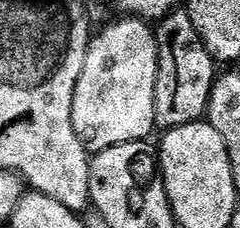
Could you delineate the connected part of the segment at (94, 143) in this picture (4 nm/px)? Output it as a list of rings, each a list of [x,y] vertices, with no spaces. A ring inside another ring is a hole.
[[[133,19],[134,21],[114,21],[107,29],[102,29],[93,34],[90,39],[90,46],[86,52],[84,59],[84,71],[80,71],[80,79],[76,83],[76,91],[74,92],[74,102],[72,103],[72,123],[76,135],[80,139],[80,143],[91,154],[104,151],[108,147],[116,147],[124,143],[132,143],[133,141],[147,140],[151,135],[150,132],[155,132],[154,124],[154,104],[156,103],[156,79],[158,78],[158,38],[155,30],[151,28],[147,22],[141,19]]]

